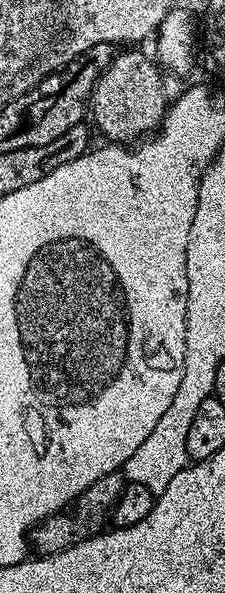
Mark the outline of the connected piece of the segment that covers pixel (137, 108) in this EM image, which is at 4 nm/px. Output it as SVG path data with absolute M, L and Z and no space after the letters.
M136 50L113 55L110 66L92 87L90 120L112 142L136 142L155 133L166 119L164 113L164 80L161 69Z

